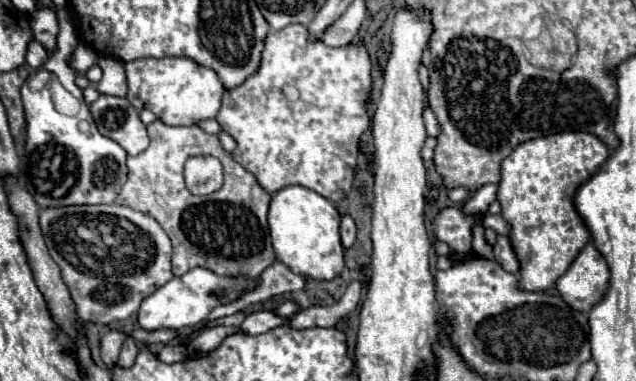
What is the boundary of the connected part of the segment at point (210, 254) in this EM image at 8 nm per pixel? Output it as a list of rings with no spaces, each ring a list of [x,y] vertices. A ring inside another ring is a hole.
[[[156,120],[156,122],[148,124],[148,136],[150,136],[150,146],[142,154],[126,160],[128,180],[122,186],[122,190],[116,198],[116,204],[130,206],[132,210],[144,212],[158,220],[158,224],[166,230],[166,234],[172,240],[174,276],[182,276],[194,266],[206,266],[206,268],[214,270],[216,274],[246,274],[248,278],[258,278],[262,274],[262,270],[268,268],[276,260],[276,254],[270,244],[268,220],[266,220],[270,196],[258,184],[256,176],[252,172],[244,170],[232,158],[232,154],[222,148],[218,136],[204,132],[200,126],[166,126],[164,122]],[[192,156],[220,158],[220,162],[224,166],[224,184],[220,190],[212,192],[210,196],[194,196],[192,192],[188,192],[188,188],[184,184],[184,162]]]

